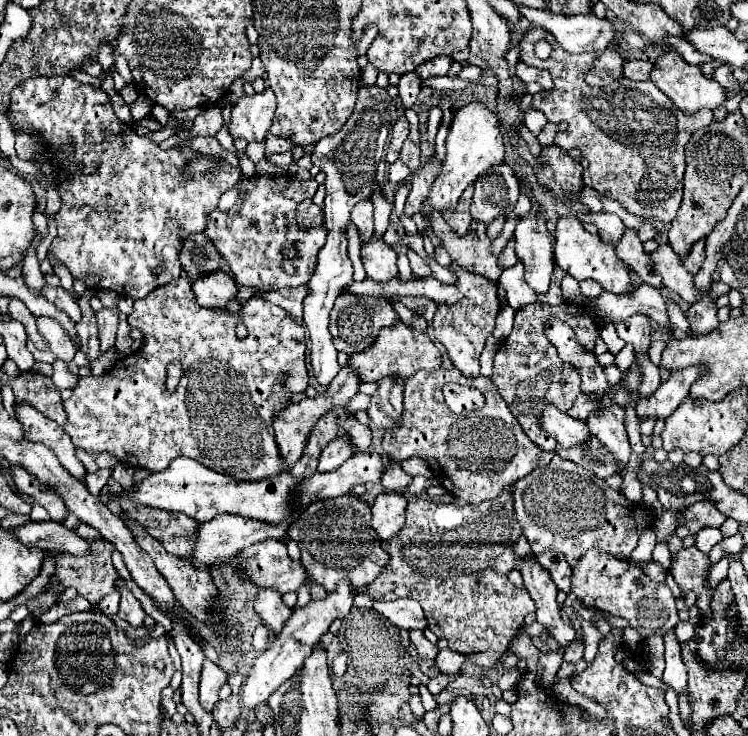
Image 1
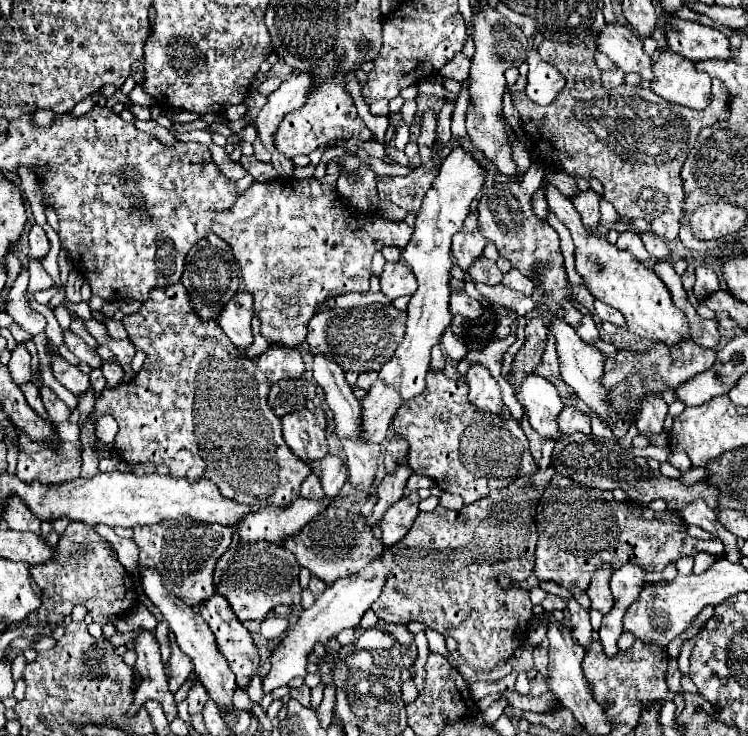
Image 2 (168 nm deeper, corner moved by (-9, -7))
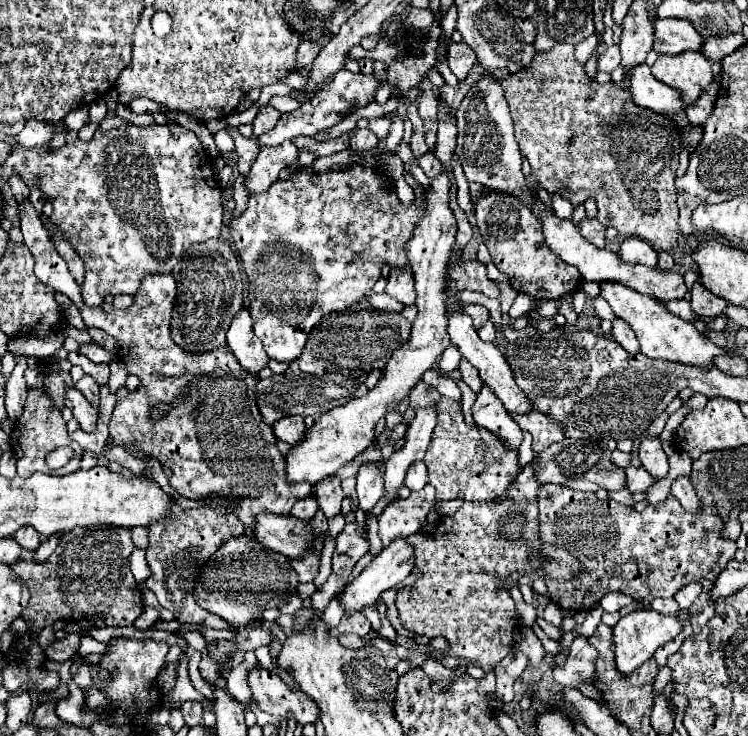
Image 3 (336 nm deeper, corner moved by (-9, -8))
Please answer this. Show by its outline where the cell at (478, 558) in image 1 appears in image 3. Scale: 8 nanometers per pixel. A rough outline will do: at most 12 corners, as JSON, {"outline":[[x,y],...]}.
{"outline":[[531,463],[503,503],[415,533],[405,629],[497,665],[513,651],[503,577],[539,573]]}

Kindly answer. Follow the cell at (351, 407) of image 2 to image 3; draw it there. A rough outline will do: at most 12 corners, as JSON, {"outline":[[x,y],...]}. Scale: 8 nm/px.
{"outline":[[375,463],[359,469],[357,499],[371,511],[383,493],[383,477]]}

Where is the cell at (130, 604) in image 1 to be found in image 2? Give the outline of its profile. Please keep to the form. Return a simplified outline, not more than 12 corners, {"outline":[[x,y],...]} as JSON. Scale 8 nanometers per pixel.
{"outline":[[137,628],[135,712],[157,700],[167,718],[177,718],[155,632]]}

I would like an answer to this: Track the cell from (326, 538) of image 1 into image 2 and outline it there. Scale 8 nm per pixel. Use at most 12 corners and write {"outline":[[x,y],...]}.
{"outline":[[335,506],[283,546],[327,586],[385,550],[367,518]]}

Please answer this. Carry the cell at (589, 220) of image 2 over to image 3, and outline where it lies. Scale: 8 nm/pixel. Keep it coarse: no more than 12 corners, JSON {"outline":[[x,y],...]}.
{"outline":[[583,219],[579,233],[595,247],[605,247],[605,227]]}

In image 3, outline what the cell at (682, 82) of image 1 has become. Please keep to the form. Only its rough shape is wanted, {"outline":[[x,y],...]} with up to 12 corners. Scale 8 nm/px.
{"outline":[[699,51],[659,55],[657,81],[681,89],[687,105],[713,81]]}

